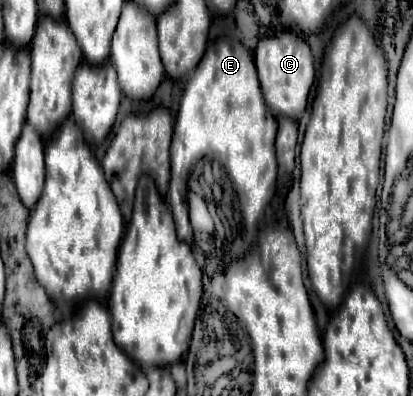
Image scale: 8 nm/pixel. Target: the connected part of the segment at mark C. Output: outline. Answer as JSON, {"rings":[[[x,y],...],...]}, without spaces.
{"rings":[[[281,32],[275,36],[263,38],[255,48],[255,66],[259,72],[261,90],[269,110],[277,116],[287,116],[295,120],[305,110],[307,96],[315,78],[313,56],[307,42],[299,38],[295,32]]]}

